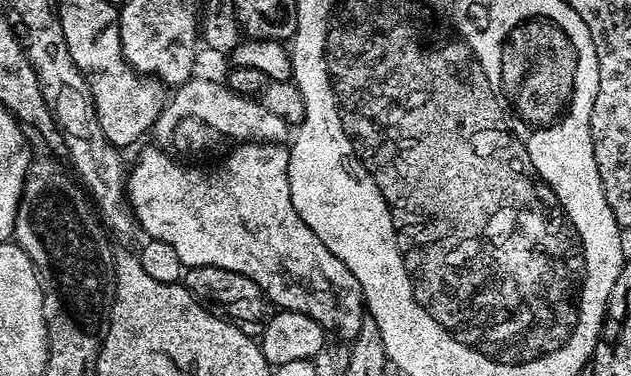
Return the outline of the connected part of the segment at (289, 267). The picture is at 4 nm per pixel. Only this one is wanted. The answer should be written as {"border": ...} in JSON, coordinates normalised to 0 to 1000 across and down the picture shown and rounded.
{"border":[[[377,378],[369,412],[360,415],[344,455],[304,455],[285,434],[285,420],[260,412],[254,388],[241,388],[219,418],[212,444],[209,436],[203,447],[198,481],[211,580],[235,633],[265,641],[295,713],[358,710],[366,726],[385,726],[385,737],[398,737],[410,758],[414,782],[431,814],[434,806],[434,819],[494,838],[520,883],[529,880],[536,904],[558,907],[564,896],[571,846],[582,832],[572,761],[559,750],[556,715],[506,641],[494,609],[483,601],[480,577],[471,574],[468,545],[458,540],[458,404],[447,383]]]}

